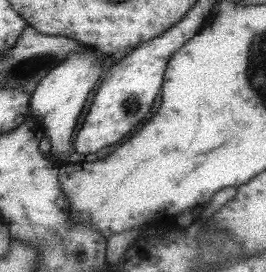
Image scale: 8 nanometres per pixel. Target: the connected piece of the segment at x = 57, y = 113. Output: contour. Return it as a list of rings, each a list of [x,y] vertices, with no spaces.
[[[89,48],[82,53],[69,53],[58,65],[48,71],[30,94],[29,117],[35,119],[35,122],[42,128],[44,138],[47,138],[51,143],[49,155],[57,161],[64,162],[67,160],[69,152],[73,154],[73,151],[69,151],[69,148],[71,148],[71,136],[73,136],[73,128],[77,124],[77,116],[81,114],[83,104],[85,104],[91,88],[97,84],[97,80],[101,76],[101,62],[95,58],[92,49],[95,48]]]

